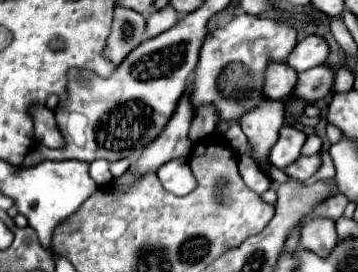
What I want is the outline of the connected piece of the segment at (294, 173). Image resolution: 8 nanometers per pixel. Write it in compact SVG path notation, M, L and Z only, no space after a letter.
M312 154L312 156L300 156L296 162L292 162L290 166L284 168L284 172L292 178L300 178L300 180L308 180L312 174L318 172L322 160L320 154Z

